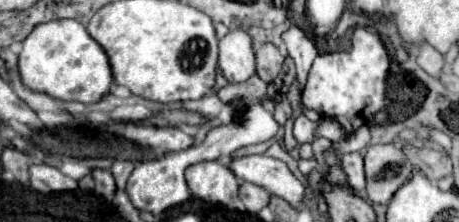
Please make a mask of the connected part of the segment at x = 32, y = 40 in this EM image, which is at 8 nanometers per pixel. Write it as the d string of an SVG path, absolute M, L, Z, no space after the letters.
M55 19L35 27L35 31L31 31L23 41L17 67L25 87L61 101L95 103L113 83L105 51L75 19Z

